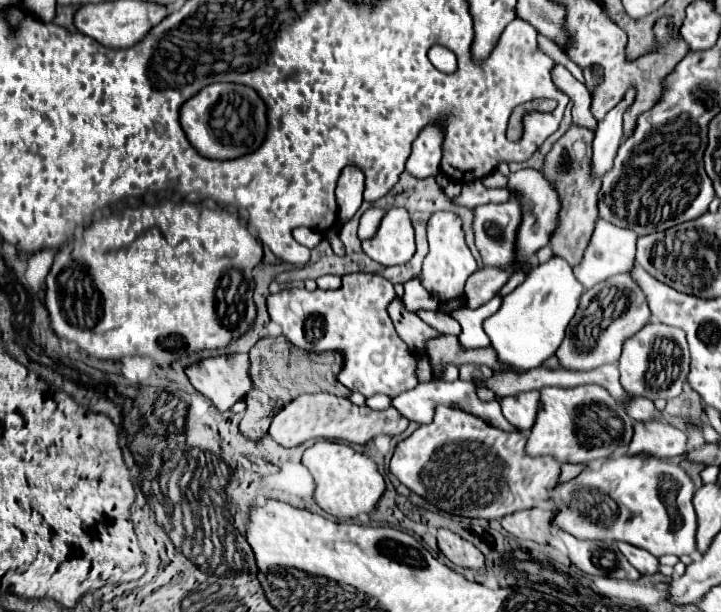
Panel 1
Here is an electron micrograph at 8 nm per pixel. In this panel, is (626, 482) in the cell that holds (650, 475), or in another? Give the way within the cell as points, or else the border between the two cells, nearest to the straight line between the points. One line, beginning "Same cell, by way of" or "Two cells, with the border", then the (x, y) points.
Same cell, by way of (638, 480)

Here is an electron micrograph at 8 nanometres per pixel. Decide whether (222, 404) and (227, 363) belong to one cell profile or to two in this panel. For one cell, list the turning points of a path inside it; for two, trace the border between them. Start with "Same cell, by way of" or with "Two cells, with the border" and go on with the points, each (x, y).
Same cell, by way of (219, 384)

